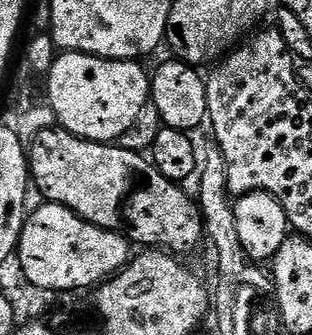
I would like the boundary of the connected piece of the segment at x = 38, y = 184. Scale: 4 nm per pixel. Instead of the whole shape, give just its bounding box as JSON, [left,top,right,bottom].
[26,125,204,257]

